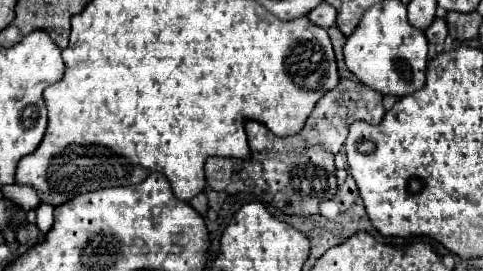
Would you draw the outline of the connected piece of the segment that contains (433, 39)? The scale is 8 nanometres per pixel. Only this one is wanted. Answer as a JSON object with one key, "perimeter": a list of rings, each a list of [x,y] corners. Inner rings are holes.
{"perimeter":[[[435,18],[435,22],[427,28],[425,32],[429,44],[433,44],[437,48],[437,52],[443,52],[445,46],[445,38],[447,38],[447,24],[443,18]]]}

